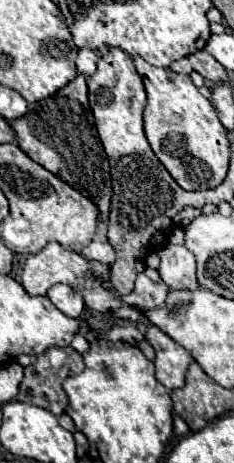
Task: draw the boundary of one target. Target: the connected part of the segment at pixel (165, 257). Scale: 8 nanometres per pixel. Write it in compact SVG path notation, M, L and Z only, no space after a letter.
M168 244L160 252L160 278L168 290L198 290L196 278L196 260L186 246Z

